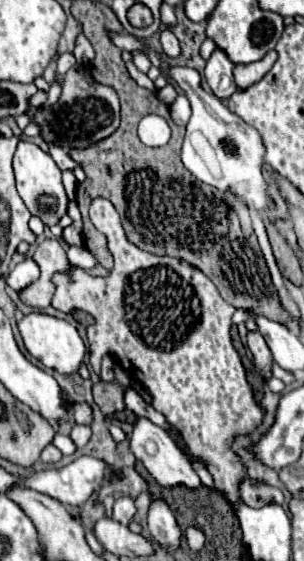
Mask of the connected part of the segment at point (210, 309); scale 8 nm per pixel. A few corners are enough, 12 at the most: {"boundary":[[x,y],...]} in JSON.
{"boundary":[[108,199],[104,279],[54,275],[102,355],[240,503],[230,451],[264,413],[202,271],[126,239]]}

